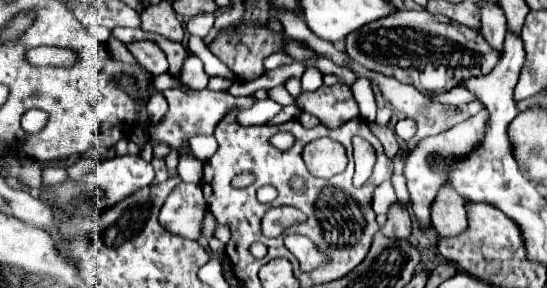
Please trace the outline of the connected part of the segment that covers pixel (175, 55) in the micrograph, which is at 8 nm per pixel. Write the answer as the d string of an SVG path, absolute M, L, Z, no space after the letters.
M156 33L155 35L152 35L152 40L143 39L139 41L156 42L165 53L170 64L168 70L169 75L171 75L173 79L177 79L177 77L179 77L179 69L181 69L181 65L183 65L183 61L185 61L185 57L187 57L187 53L185 53L185 47L183 47L181 43L175 43L175 41L168 40Z

